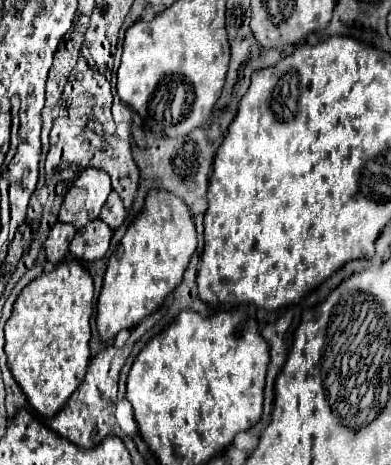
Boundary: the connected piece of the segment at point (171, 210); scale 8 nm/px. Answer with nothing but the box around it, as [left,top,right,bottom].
[96,189,196,341]

